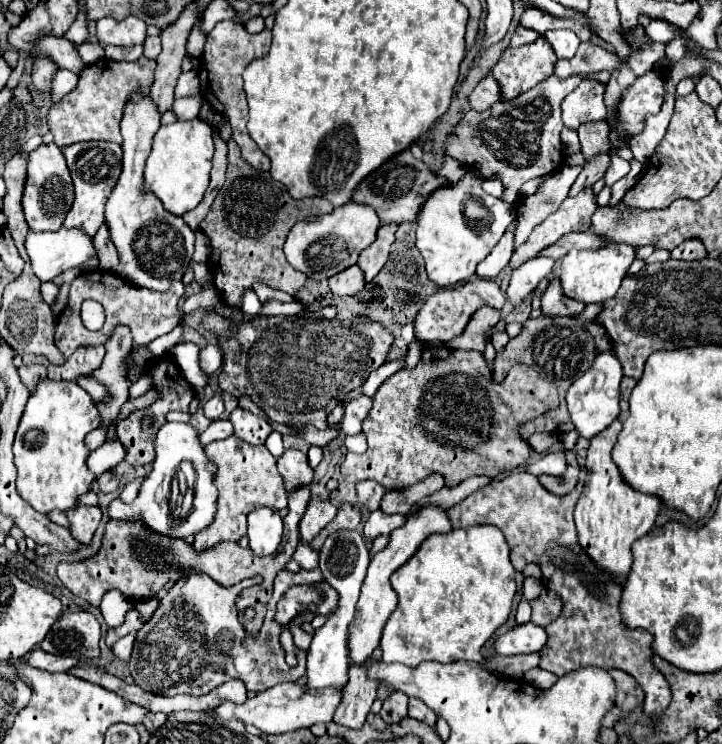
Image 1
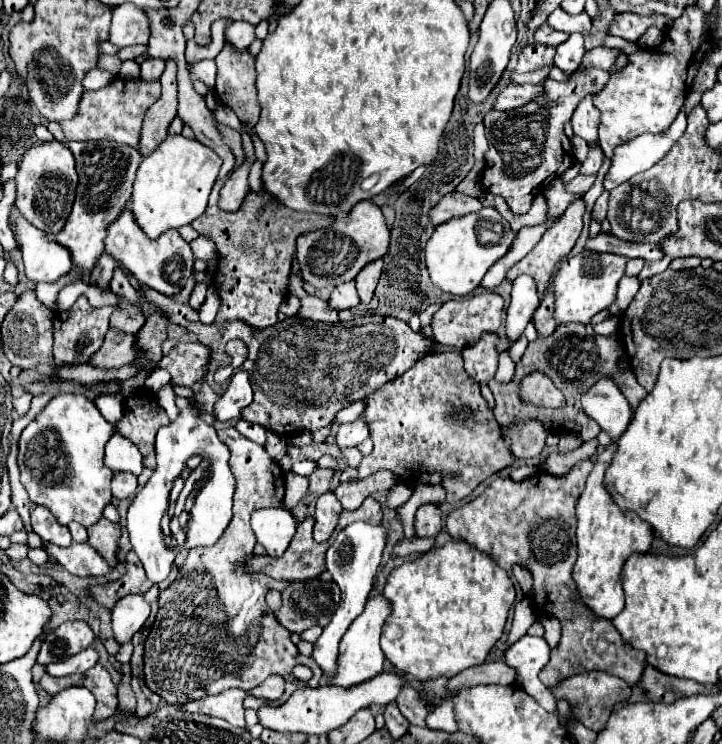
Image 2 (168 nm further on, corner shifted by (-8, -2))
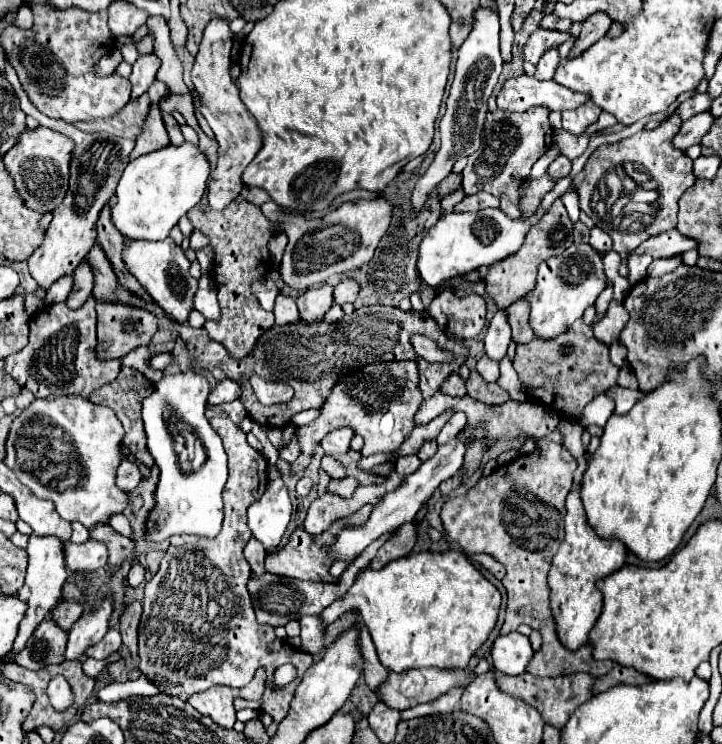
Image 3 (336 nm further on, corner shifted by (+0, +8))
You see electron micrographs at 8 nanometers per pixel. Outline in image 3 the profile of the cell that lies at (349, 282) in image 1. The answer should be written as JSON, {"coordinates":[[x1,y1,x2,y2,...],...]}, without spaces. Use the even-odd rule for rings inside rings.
{"coordinates":[[322,285,320,289,304,291,296,299,302,323,310,325,310,323,320,323,324,319,326,311,332,307,332,291,334,291,334,287]]}

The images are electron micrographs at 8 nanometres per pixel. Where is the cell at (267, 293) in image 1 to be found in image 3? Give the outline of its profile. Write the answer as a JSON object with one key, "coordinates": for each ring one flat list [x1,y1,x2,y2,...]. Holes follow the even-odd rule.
{"coordinates":[[278,295,274,315,276,315,276,325,290,325,290,323,300,321,296,301,290,299,290,297,284,297,284,295]]}

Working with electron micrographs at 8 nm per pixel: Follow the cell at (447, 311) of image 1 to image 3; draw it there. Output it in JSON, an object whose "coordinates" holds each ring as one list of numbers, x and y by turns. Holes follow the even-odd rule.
{"coordinates":[[444,289,432,299,428,313,444,333,460,331,460,339,464,341,478,337,484,329,486,303,480,295,466,295,460,299,450,289]]}

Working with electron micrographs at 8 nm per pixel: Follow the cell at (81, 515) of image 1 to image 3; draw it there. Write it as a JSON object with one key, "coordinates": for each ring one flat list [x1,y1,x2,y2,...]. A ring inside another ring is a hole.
{"coordinates":[[96,525,96,527,92,529,90,537,96,539,96,541,102,541,102,543,108,547,108,555,110,555,108,563,110,563,110,565,120,567,124,561,132,559,134,553,136,553,134,543,132,543,130,539,122,537,120,533,116,533,110,525]]}

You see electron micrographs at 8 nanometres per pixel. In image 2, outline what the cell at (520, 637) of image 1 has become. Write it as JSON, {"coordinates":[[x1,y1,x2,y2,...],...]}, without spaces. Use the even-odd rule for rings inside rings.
{"coordinates":[[524,635,514,645,508,647,504,661,512,665,518,673,518,683,522,689,532,695,546,711,556,711,556,699,552,699,552,691,540,683,538,673,550,659,550,645,544,637]]}

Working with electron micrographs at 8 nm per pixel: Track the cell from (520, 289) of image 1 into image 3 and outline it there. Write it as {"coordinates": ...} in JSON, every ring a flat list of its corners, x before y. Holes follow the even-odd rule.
{"coordinates":[[496,311,494,319,488,325,486,337,484,337,484,347,486,347,486,355,492,361,502,361,506,355,510,343,510,325,506,319,506,311]]}

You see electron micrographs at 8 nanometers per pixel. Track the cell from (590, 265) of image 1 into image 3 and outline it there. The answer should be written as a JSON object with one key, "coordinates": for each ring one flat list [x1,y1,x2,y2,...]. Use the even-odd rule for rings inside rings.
{"coordinates":[[572,245,562,255,544,261,538,267,536,287,528,295,530,303,530,323,534,337,552,339,570,329,582,313,594,305,596,297,606,289,606,275,602,269,602,257,590,245]]}

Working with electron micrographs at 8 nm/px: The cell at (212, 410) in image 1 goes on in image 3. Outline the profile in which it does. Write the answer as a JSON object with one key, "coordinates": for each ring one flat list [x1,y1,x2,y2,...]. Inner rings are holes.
{"coordinates":[[224,379,210,391,208,405,220,405,220,403,236,401,236,399,240,399,240,385,232,379]]}

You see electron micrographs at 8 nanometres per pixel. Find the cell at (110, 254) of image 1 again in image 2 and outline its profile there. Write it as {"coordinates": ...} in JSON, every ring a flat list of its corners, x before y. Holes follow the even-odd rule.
{"coordinates":[[104,255,98,259,96,267,90,271,90,285,96,285,100,289,108,289,108,283,112,281,112,271,116,269,116,259,110,255]]}

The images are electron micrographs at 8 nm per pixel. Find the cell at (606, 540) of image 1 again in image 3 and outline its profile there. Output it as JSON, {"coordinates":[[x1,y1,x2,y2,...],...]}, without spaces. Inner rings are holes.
{"coordinates":[[580,489,572,491,566,499,566,535,548,571,550,609,556,625,556,635,568,651,576,651,588,641,588,633,592,631,602,611,602,593,596,589,596,581,620,569,624,565,624,559,626,547,616,539,606,541,596,535,596,531,586,523,586,513,580,501]]}

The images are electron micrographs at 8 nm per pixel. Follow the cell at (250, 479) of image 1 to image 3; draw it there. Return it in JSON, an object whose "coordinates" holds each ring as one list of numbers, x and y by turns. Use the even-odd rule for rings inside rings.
{"coordinates":[[212,417,210,425,220,435,226,455,228,455,228,481,224,485,224,521,222,529,216,537,196,537,196,535,172,535,170,537,170,549,166,551,158,573,146,583,144,587,144,601,142,601,142,619,138,627,138,657,140,657,140,671,146,675,154,685,158,685,166,695,180,697,186,701,192,693,202,693,204,689,210,689,212,685,226,685,240,689,248,685,256,673,258,667,266,669,266,689,264,695,258,701,258,709,262,713,268,713,274,723,280,723,280,719,288,713,290,701,294,697,294,689,302,681,304,671,312,665,312,655,304,653,300,649,290,647,286,641,280,641,274,635,274,627,260,625,254,617,252,599,248,597,246,583,252,575,252,569,248,561,242,555,242,549,246,541,252,537,248,523,246,523,246,509,258,501,268,485,268,473,266,473,266,461,262,453,252,449,246,441,246,435,234,425,228,417],[292,663,298,671,296,679,286,685,284,689,272,689,272,675,276,667]]}

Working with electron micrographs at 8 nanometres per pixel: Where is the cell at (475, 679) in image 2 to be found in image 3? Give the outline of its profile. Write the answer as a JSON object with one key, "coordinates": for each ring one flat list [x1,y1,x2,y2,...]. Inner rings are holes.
{"coordinates":[[412,669,406,673,388,671,388,681,380,685,376,695,384,701,384,705,404,711,414,705,434,701,448,689,462,687,468,681,472,681,472,675,466,669]]}

